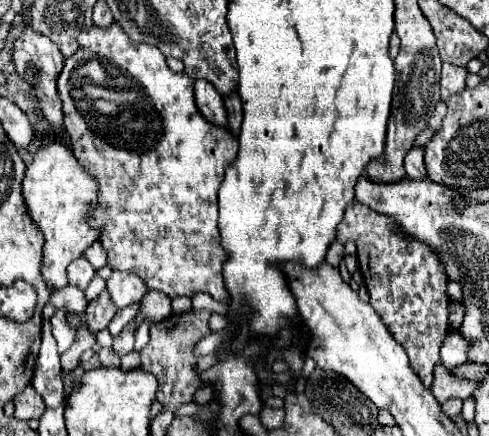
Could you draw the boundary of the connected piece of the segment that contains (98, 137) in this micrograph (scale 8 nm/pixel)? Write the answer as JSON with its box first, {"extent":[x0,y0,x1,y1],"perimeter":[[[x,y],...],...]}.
{"extent":[56,24,238,302],"perimeter":[[[116,24],[112,28],[106,28],[106,30],[92,26],[88,32],[80,34],[78,42],[80,42],[78,54],[82,54],[82,56],[70,56],[64,62],[64,68],[56,80],[56,90],[58,90],[58,96],[62,100],[64,128],[70,134],[72,150],[78,156],[80,164],[90,174],[94,174],[98,184],[100,184],[98,208],[90,212],[90,224],[102,226],[100,242],[108,250],[108,264],[116,270],[138,274],[146,282],[148,290],[164,292],[170,298],[192,296],[194,292],[208,292],[208,294],[212,294],[212,298],[216,302],[230,302],[228,290],[224,286],[224,276],[222,276],[222,266],[228,260],[228,254],[220,242],[220,230],[218,230],[218,186],[224,178],[224,170],[238,156],[238,140],[226,128],[220,128],[220,126],[204,120],[204,116],[198,112],[196,102],[194,102],[194,80],[190,76],[186,76],[184,72],[180,72],[180,74],[172,72],[166,66],[166,58],[158,48],[132,42],[128,36],[124,36],[124,32],[120,32],[120,28],[116,28]]]}

